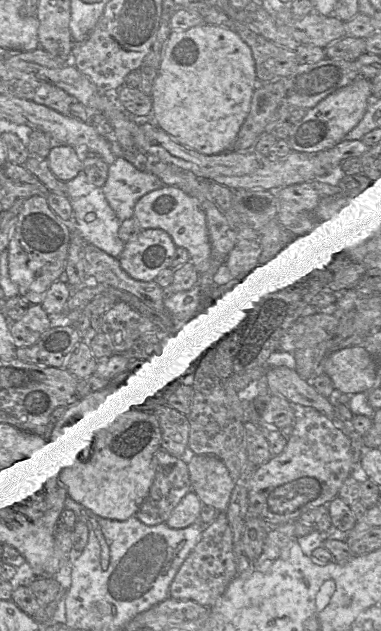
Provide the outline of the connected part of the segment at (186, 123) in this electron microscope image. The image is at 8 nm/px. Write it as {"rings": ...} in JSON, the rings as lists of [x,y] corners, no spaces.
{"rings":[[[202,24],[184,31],[172,31],[165,46],[151,98],[155,125],[178,143],[203,155],[231,151],[251,107],[258,87],[251,48],[229,28]]]}

